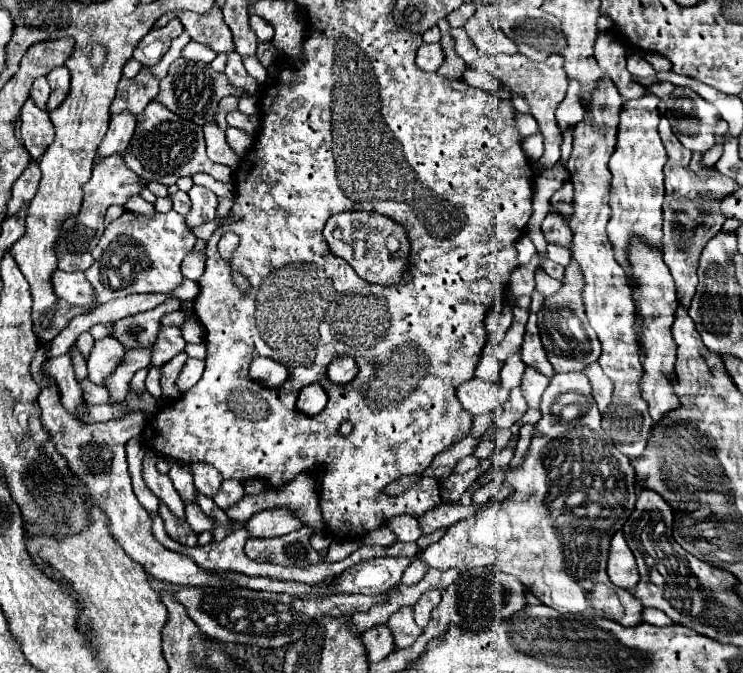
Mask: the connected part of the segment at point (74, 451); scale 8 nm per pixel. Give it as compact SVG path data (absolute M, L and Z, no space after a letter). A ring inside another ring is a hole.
M41 388L39 392L39 406L41 406L41 424L49 432L55 450L65 458L71 474L83 484L85 494L95 502L97 508L103 510L107 516L107 526L117 544L135 560L139 562L151 576L159 580L169 580L173 584L185 586L205 586L205 584L221 584L217 576L209 574L197 564L189 562L187 556L171 552L163 548L151 534L151 516L141 508L133 490L131 490L131 476L127 472L127 458L125 458L125 444L139 436L145 426L145 414L133 412L117 420L83 426L71 414L65 414L65 408L57 402L59 390L57 388Z

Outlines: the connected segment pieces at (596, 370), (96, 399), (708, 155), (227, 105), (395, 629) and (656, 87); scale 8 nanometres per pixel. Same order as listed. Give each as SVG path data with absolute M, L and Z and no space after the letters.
M591 362L589 366L583 368L583 374L589 378L591 382L591 390L593 390L593 398L597 402L599 412L605 412L611 404L611 394L613 394L613 384L609 384L609 378L601 372L601 366L597 362Z
M83 380L83 382L77 382L77 384L81 386L87 404L107 404L109 402L109 392L103 386L93 384L91 380Z
M717 144L715 148L711 148L709 152L705 152L705 154L703 154L701 164L705 164L705 166L713 166L713 164L721 158L721 154L723 154L723 144Z
M225 96L225 98L221 100L221 104L219 104L219 112L217 112L217 122L219 122L219 128L221 128L221 130L227 128L225 116L227 116L231 110L235 110L237 104L239 104L239 98L237 98L237 96Z
M411 606L399 608L395 614L391 614L387 626L393 632L395 648L407 648L407 646L411 646L421 636L421 632L423 632L415 624L415 620L413 620L413 608Z
M657 80L652 86L647 87L649 92L655 94L660 100L666 102L675 89L675 85L668 81Z

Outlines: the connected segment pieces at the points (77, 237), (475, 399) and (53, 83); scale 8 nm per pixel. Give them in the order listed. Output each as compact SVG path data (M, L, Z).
M109 156L105 160L101 160L99 164L93 166L93 174L89 178L89 182L83 184L83 206L81 212L75 218L69 218L61 224L61 234L53 244L53 250L59 258L57 268L65 270L65 272L73 272L73 270L87 270L93 264L93 256L91 250L97 246L99 236L103 234L105 226L101 226L105 210L111 204L125 204L129 200L129 196L139 194L141 192L141 184L137 182L137 174L129 172L129 168L125 168L123 156Z
M473 378L461 384L461 388L457 388L459 402L473 416L487 414L495 410L496 406L502 406L509 399L509 394L509 388L503 388L503 378L499 385Z
M61 66L61 68L55 68L49 76L49 86L51 86L51 96L49 96L49 112L53 112L63 100L65 96L69 94L69 70L67 66Z

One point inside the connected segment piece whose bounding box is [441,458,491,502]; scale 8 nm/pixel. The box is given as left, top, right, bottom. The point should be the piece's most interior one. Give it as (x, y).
(452, 489)

